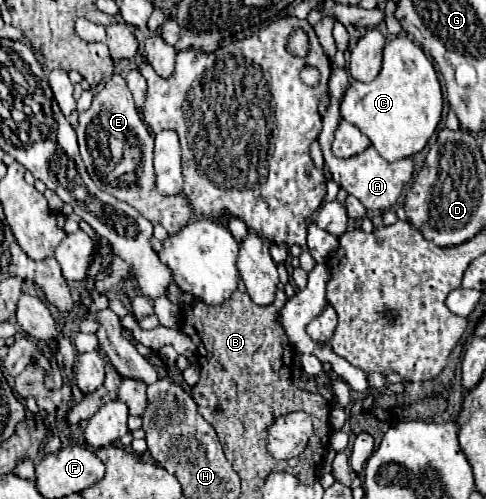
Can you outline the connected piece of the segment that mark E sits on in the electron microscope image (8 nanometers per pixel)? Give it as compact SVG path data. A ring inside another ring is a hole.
M114 74L104 84L104 88L94 96L92 106L80 114L76 136L86 170L100 190L116 196L118 200L128 202L150 222L160 222L168 234L174 234L188 224L192 216L192 208L186 196L184 194L162 196L154 186L154 168L152 168L154 138L148 132L148 126L134 104L126 80L120 74ZM124 154L130 154L132 158L130 162L118 168Z

